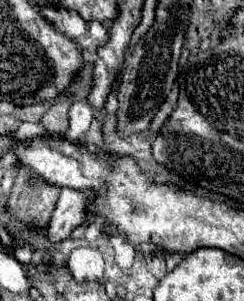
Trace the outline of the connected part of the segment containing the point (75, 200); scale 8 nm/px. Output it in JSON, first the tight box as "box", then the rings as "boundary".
{"box":[47,188,97,244],"boundary":[[[63,188],[61,196],[57,200],[55,212],[47,226],[49,242],[59,244],[61,240],[65,240],[71,234],[71,230],[85,224],[91,218],[89,206],[95,204],[95,200],[97,200],[95,190]]]}

